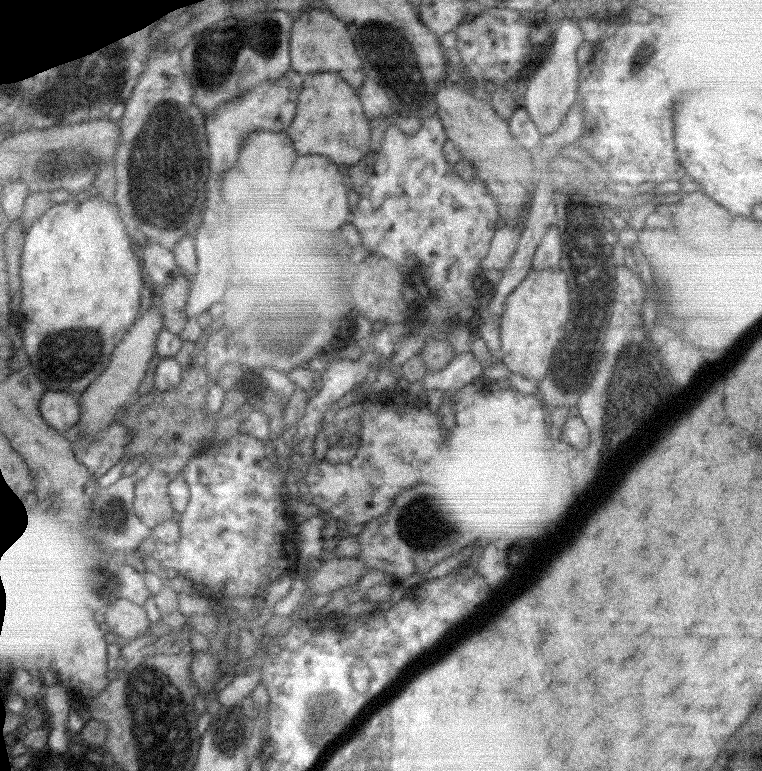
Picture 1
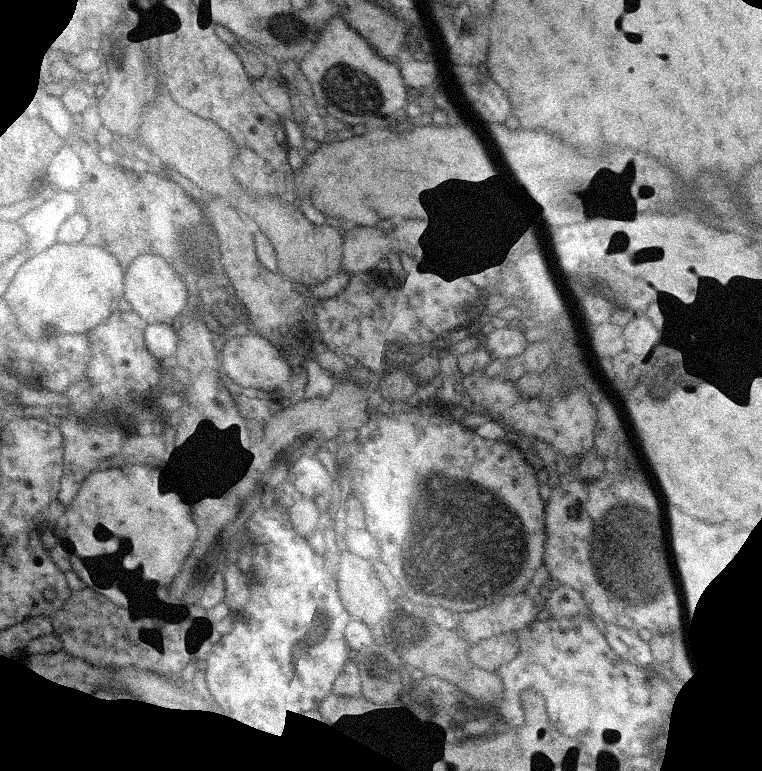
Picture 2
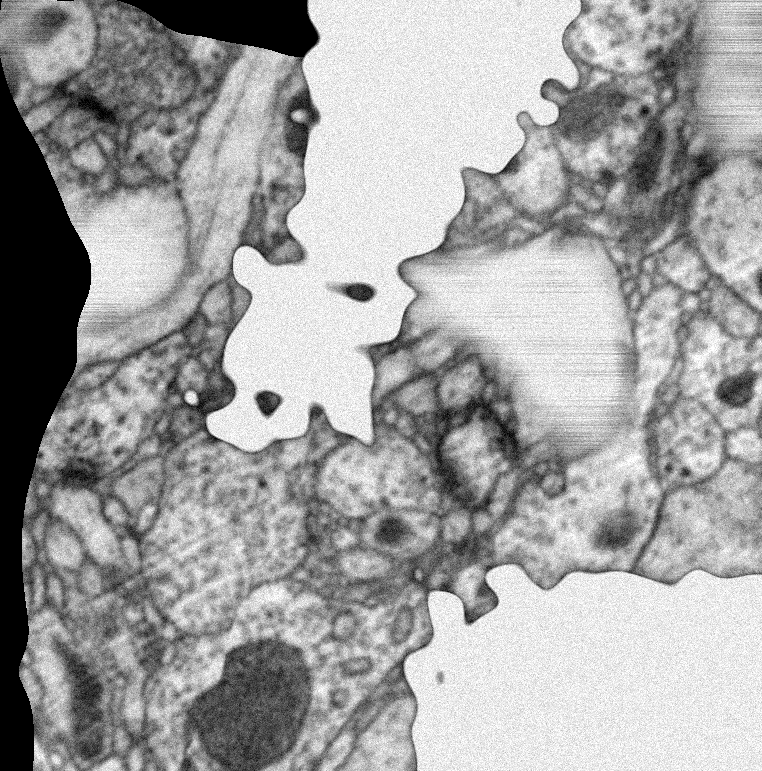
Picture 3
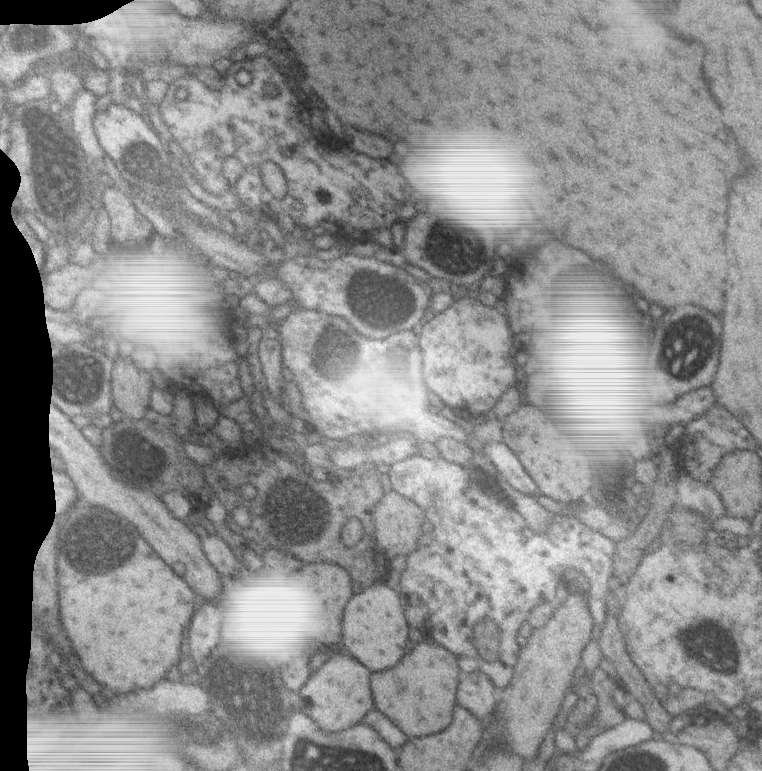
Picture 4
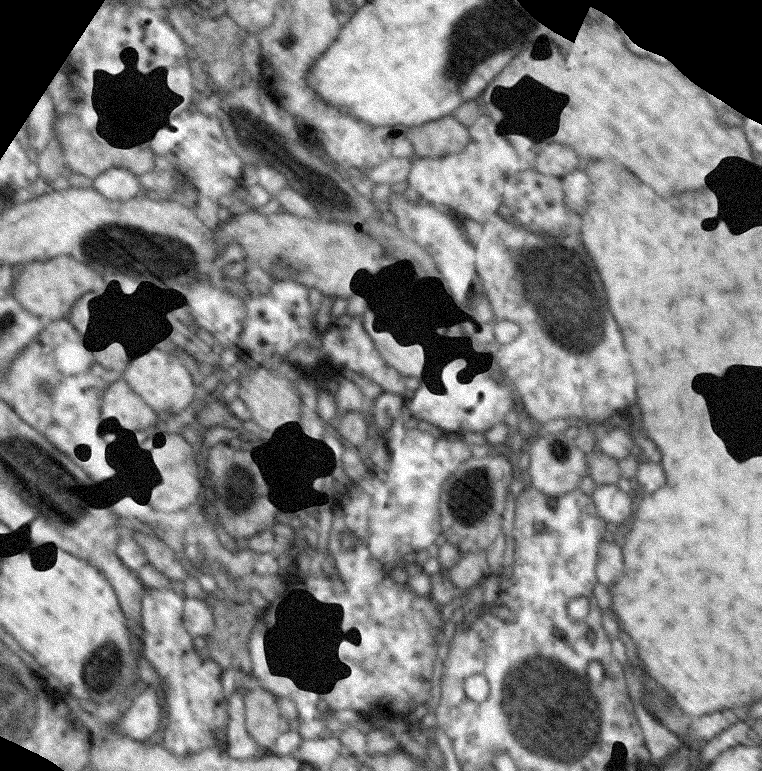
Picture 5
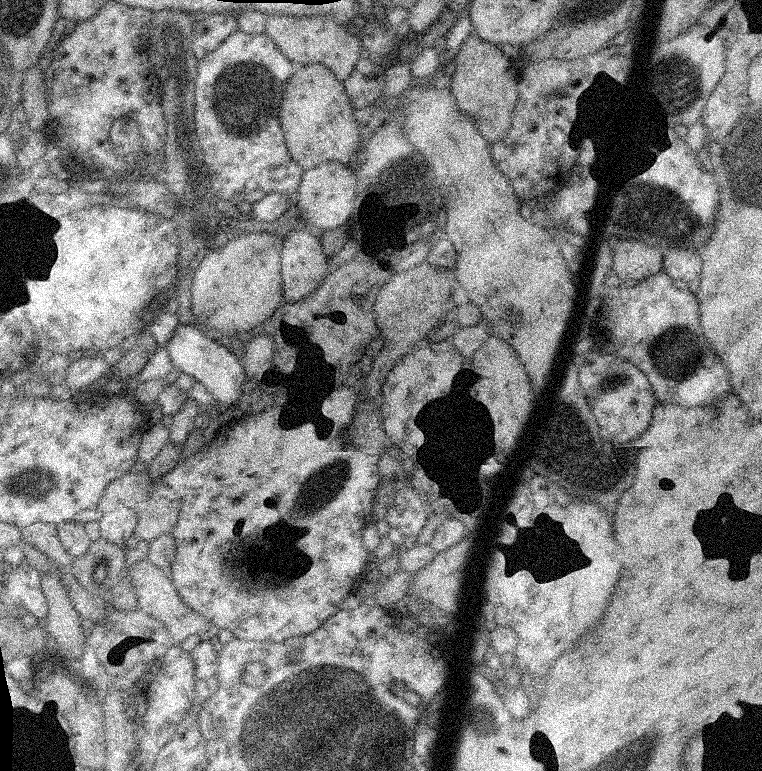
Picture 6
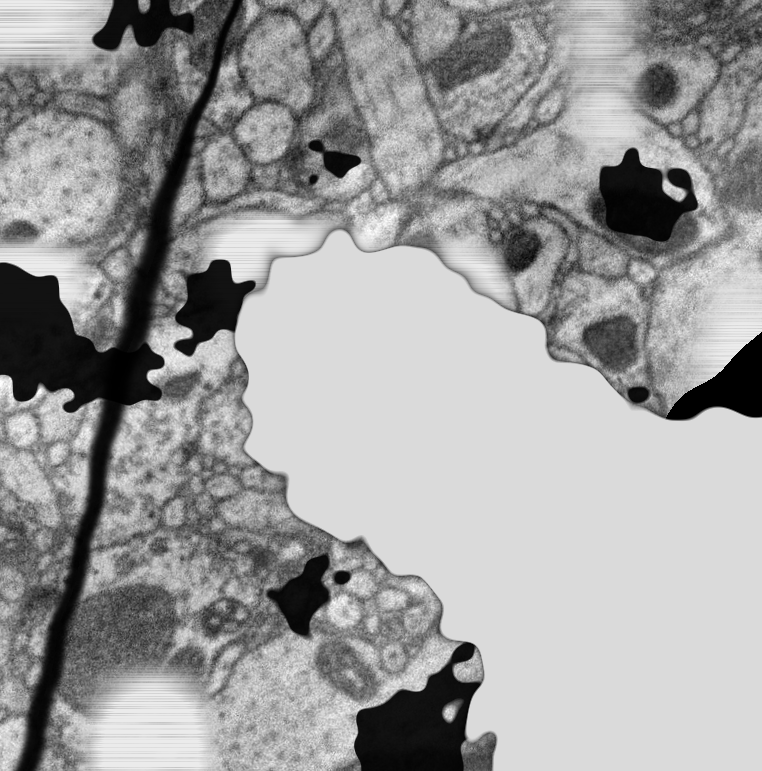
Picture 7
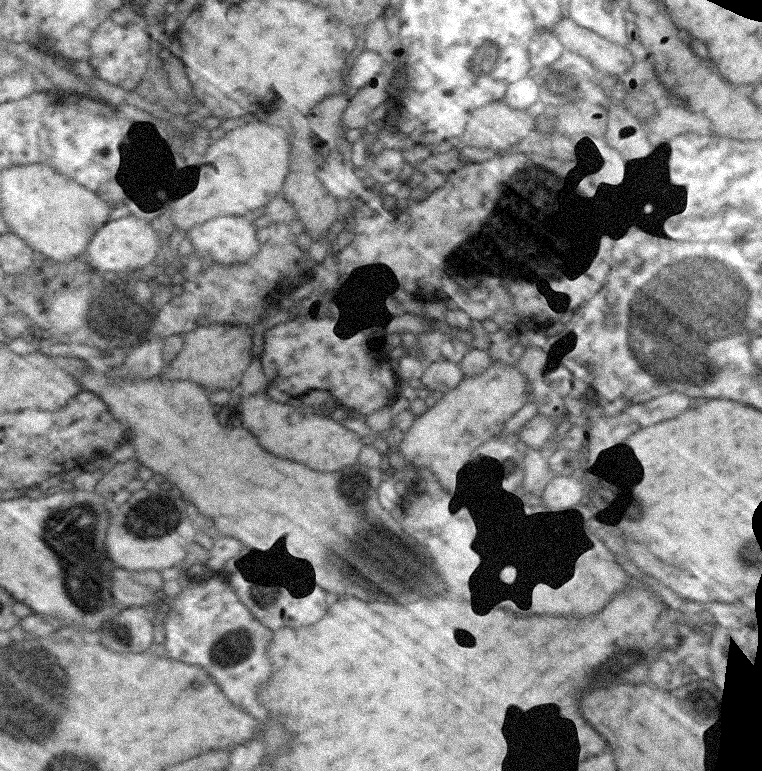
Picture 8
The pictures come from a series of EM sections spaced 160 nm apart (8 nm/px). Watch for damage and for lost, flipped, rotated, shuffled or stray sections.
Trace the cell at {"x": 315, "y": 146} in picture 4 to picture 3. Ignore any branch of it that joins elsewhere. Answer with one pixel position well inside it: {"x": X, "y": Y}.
{"x": 247, "y": 690}

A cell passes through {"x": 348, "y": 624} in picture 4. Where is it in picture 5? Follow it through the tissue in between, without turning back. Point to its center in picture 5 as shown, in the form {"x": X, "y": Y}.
{"x": 161, "y": 379}

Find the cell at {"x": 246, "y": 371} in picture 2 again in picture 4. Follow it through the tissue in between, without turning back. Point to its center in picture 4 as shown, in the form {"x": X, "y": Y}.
{"x": 337, "y": 697}

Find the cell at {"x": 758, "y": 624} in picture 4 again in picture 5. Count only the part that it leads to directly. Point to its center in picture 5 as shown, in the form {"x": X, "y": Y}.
{"x": 305, "y": 26}

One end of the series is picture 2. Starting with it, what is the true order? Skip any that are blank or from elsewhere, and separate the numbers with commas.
2, 8, 6, 7, 3, 5, 1, 4

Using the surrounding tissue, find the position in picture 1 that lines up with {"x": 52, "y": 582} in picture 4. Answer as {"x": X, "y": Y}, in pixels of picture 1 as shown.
{"x": 14, "y": 337}

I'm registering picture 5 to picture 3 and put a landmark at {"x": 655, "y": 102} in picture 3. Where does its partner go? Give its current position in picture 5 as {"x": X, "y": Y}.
{"x": 208, "y": 103}

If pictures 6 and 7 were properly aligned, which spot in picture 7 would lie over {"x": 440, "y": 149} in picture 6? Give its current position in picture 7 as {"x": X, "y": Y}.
{"x": 384, "y": 96}

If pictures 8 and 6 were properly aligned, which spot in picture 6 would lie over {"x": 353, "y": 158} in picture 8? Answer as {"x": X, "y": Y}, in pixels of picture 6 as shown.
{"x": 181, "y": 374}

